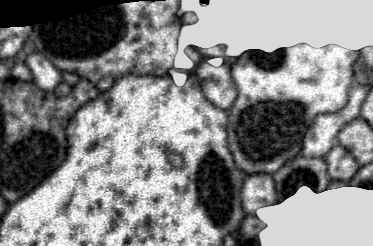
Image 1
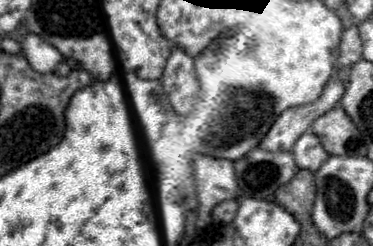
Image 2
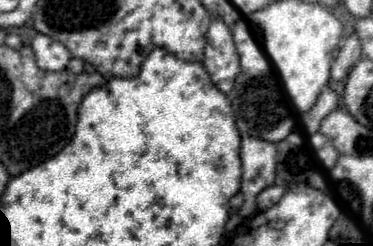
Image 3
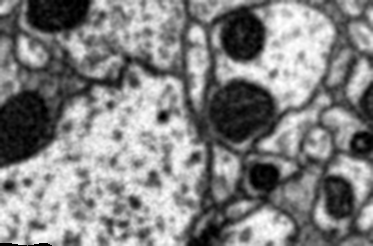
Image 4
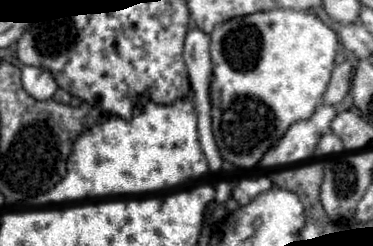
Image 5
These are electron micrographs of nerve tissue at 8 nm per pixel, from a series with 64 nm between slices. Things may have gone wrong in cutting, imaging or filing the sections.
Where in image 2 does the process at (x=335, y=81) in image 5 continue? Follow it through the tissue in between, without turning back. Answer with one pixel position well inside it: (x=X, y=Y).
(x=350, y=53)

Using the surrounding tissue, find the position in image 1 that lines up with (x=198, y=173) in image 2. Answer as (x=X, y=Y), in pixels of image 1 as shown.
(x=240, y=185)

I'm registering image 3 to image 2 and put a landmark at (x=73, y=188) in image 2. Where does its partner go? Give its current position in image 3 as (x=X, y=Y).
(x=86, y=188)

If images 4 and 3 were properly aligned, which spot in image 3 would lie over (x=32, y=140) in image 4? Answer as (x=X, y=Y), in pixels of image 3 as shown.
(x=55, y=142)

